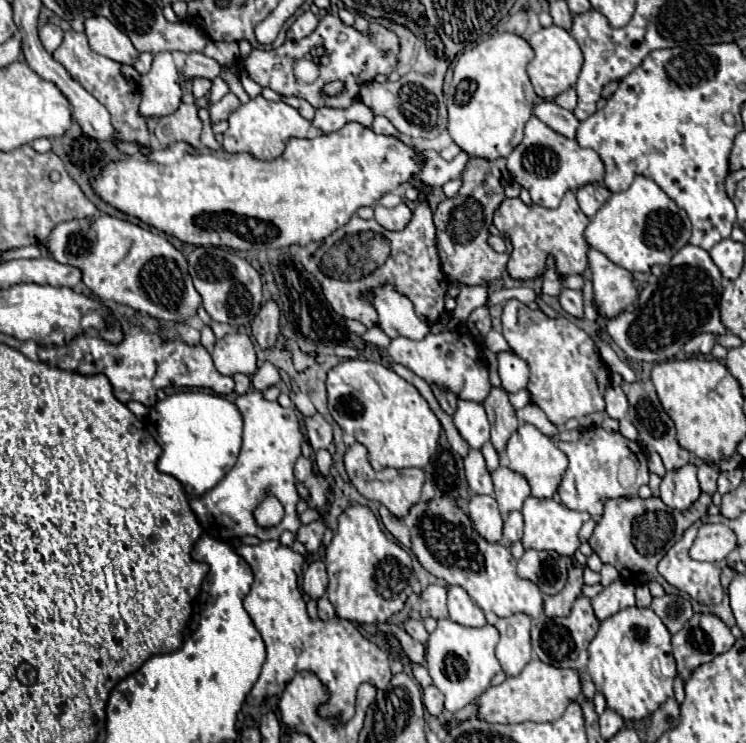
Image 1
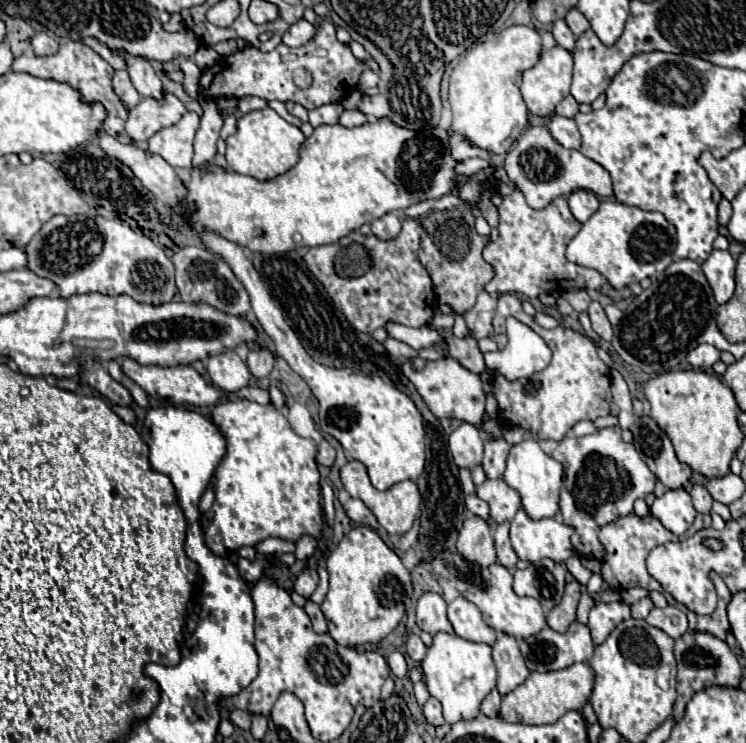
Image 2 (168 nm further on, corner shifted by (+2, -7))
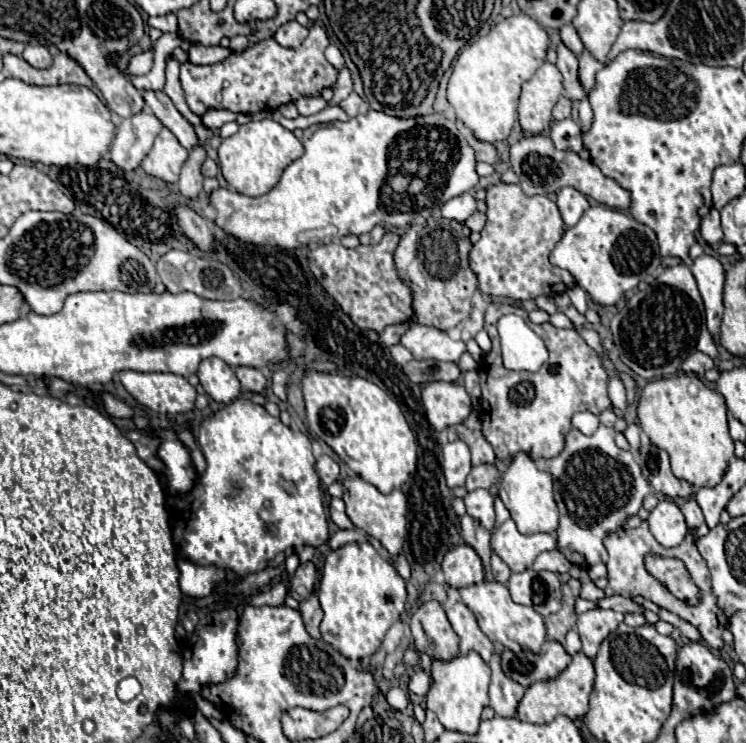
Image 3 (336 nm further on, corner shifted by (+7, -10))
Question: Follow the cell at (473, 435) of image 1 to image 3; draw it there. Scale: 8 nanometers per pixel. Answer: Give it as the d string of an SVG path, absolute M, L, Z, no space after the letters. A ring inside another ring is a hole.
M454 440L442 446L442 470L446 476L446 484L450 488L464 486L466 476L472 470L470 448L464 440Z

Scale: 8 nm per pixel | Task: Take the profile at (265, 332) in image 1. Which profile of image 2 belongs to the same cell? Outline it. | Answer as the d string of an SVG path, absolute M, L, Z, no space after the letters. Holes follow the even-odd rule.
M263 347L251 351L249 357L247 357L247 367L249 367L251 375L257 377L257 379L267 377L271 373L271 369L273 369L273 363L275 363L273 355L267 349L263 349Z

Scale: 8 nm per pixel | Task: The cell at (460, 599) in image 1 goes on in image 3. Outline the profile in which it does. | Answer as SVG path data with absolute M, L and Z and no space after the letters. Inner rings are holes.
M456 602L452 608L446 610L446 616L448 616L454 632L460 638L460 654L476 650L484 660L488 660L494 650L494 644L480 630L472 610L468 610L468 606L464 606L462 602Z

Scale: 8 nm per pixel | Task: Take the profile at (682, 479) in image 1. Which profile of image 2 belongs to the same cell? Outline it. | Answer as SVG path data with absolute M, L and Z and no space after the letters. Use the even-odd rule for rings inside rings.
M669 489L663 497L657 497L651 505L651 515L661 521L675 535L683 535L695 521L693 503L685 489Z

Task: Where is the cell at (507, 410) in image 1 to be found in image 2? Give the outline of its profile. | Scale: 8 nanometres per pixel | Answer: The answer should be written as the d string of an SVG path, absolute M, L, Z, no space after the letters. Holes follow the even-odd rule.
M505 439L485 441L485 455L483 455L483 471L487 479L499 479L505 471L505 461L509 455L511 445Z

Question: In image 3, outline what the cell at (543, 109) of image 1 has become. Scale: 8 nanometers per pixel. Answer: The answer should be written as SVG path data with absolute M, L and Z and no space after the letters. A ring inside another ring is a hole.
M560 120L552 122L550 126L550 140L558 150L570 150L570 152L580 152L582 150L582 128L572 120Z

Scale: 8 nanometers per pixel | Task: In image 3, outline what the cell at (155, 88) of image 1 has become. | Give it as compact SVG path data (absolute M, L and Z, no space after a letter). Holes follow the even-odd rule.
M134 114L124 118L110 148L110 158L122 170L134 170L150 152L156 134L160 134L162 122L154 114Z

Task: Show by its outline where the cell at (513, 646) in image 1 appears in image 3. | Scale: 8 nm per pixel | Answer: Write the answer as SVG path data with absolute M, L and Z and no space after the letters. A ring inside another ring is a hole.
M494 650L490 658L492 668L492 682L490 682L490 706L498 716L516 716L518 700L524 696L524 686L518 682L512 682L502 670L500 670L500 654L502 650Z

